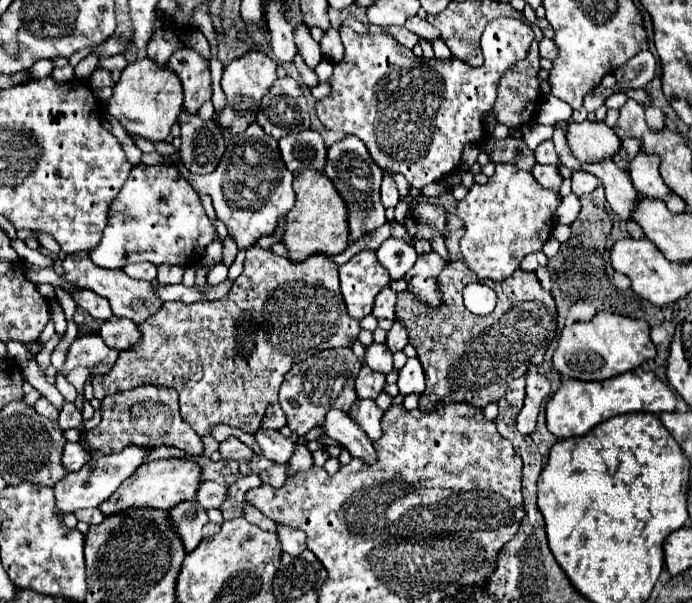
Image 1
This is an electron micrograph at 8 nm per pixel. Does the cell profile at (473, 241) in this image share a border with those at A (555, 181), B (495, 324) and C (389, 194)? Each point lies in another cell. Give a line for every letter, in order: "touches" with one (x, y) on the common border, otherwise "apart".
A: touches (542, 186)
B: touches (487, 278)
C: apart

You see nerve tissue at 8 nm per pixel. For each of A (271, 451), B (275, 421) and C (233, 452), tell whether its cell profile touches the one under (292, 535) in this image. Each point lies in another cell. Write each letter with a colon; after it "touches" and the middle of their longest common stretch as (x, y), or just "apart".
A: apart
B: apart
C: apart

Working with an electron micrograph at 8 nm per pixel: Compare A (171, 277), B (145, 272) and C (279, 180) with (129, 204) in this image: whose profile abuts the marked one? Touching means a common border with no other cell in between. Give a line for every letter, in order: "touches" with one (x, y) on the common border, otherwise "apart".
A: touches (171, 264)
B: touches (140, 260)
C: touches (192, 186)

